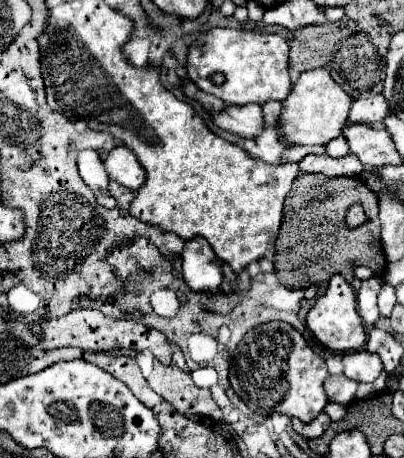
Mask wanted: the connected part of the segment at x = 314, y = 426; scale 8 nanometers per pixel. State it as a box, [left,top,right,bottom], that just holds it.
[293,413,331,439]

